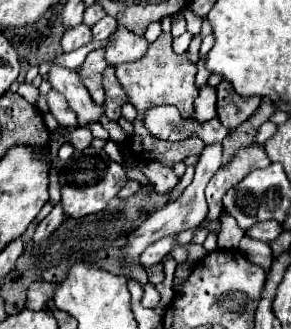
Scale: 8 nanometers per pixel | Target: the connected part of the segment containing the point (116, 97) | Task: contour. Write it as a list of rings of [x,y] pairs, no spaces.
[[[108,65],[106,73],[104,73],[104,91],[106,91],[106,101],[104,101],[106,117],[112,121],[118,121],[120,119],[120,107],[122,107],[122,103],[128,101],[128,97],[124,93],[122,85],[118,83],[112,65]]]

